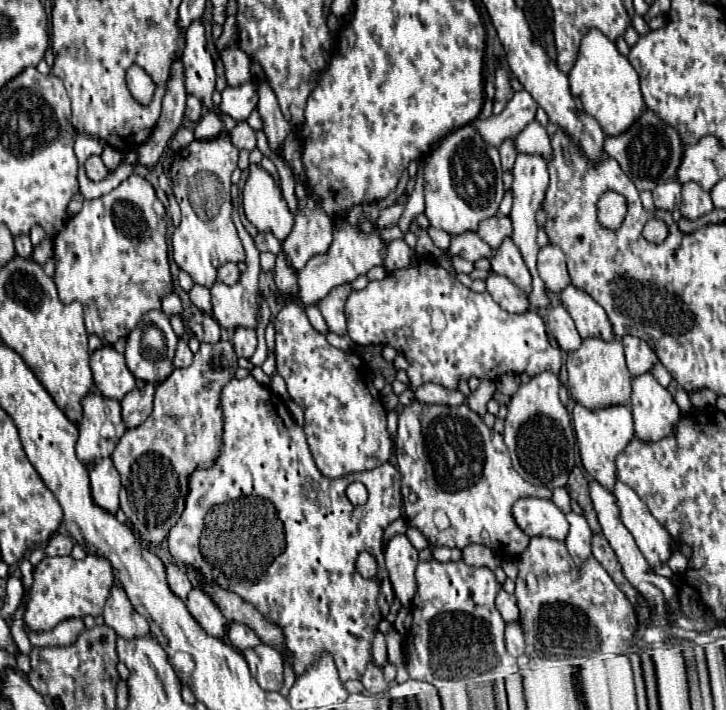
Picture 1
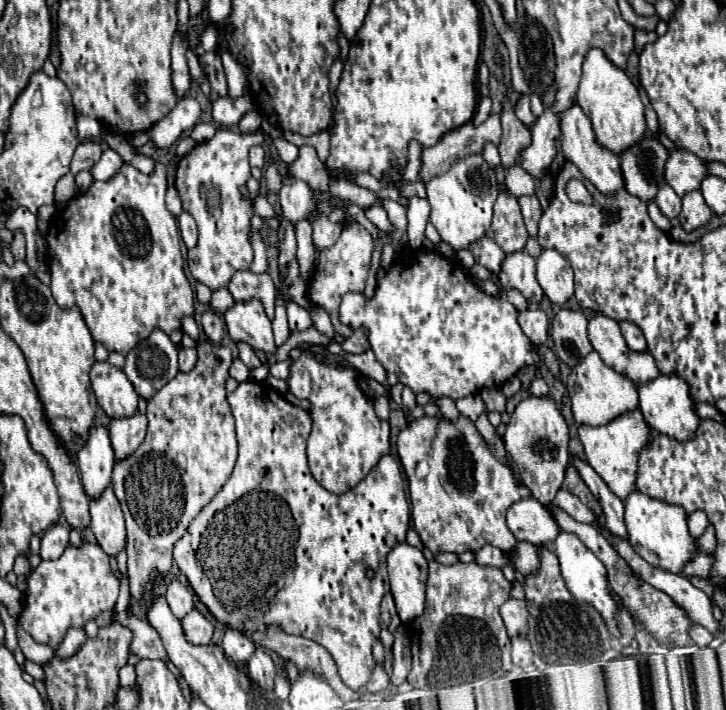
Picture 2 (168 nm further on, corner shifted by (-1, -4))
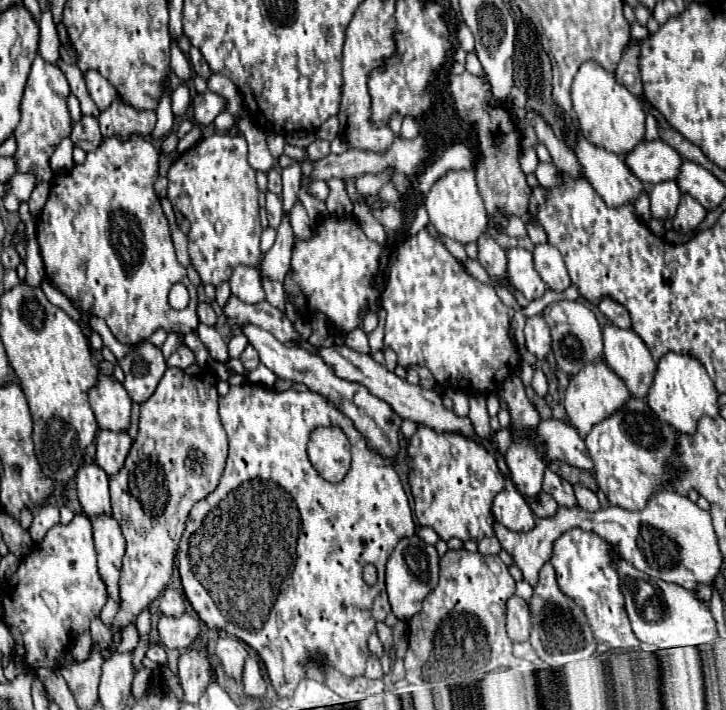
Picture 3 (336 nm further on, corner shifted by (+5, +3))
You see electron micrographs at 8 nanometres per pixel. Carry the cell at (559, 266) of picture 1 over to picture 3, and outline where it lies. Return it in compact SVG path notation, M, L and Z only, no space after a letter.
M537 244L533 250L533 262L537 274L551 290L563 292L565 288L571 286L567 268L563 264L563 256L551 244Z

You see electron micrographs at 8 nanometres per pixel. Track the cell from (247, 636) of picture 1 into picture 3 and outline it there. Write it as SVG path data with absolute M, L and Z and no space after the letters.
M221 636L217 640L217 648L215 654L219 656L225 672L233 678L233 680L241 680L241 672L243 672L243 662L247 656L247 650L243 648L241 640L231 638L231 636Z

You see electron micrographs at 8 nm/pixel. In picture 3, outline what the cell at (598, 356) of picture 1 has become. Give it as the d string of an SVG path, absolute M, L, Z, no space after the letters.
M597 362L597 364L583 366L575 376L571 376L569 386L565 390L565 410L571 424L577 428L579 436L585 438L589 434L589 428L593 428L593 424L609 418L629 398L631 398L631 392L625 386L625 382L605 362Z

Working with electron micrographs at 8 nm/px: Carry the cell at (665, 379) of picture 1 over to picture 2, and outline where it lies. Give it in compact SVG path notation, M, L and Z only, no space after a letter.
M597 315L589 319L589 339L601 359L621 375L627 375L637 387L659 375L649 351L631 351L621 335L619 323L611 317Z

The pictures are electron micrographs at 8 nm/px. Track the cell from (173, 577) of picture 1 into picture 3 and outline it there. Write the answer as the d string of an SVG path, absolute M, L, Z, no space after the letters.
M167 588L159 600L161 600L161 612L165 616L181 616L185 612L183 594L175 588Z

